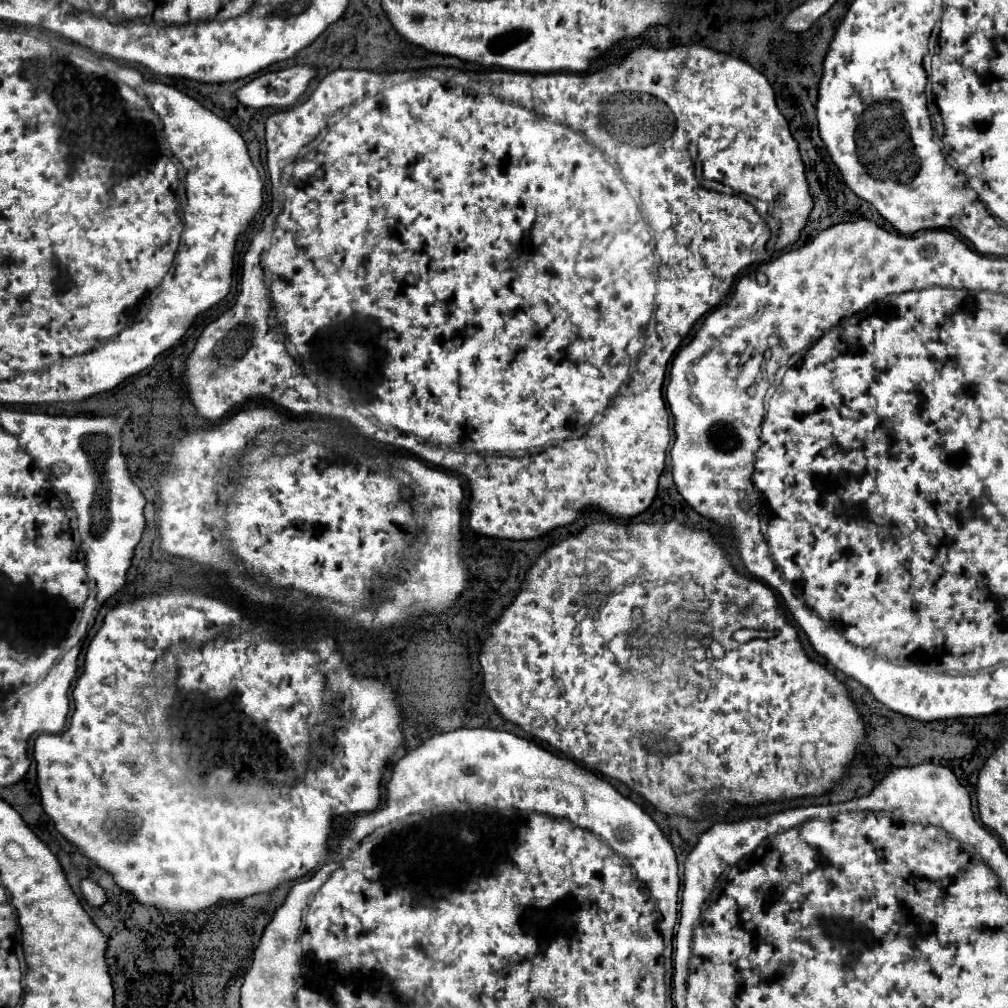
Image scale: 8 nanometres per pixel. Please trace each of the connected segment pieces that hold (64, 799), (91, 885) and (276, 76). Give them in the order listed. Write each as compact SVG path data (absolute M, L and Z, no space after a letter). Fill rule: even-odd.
M158 591L138 601L122 603L114 607L106 615L102 629L96 633L92 643L88 645L86 661L84 661L84 675L78 679L74 687L76 711L72 715L70 729L61 735L42 734L34 743L34 757L38 763L38 789L40 789L44 811L52 817L52 821L56 823L56 829L70 843L74 843L88 859L96 861L98 867L110 871L114 875L114 881L122 889L130 891L142 905L154 905L158 909L174 911L174 913L184 913L184 911L196 913L204 907L216 905L222 899L240 901L256 893L270 893L280 883L304 877L326 857L328 837L332 833L334 817L338 815L352 817L358 813L370 813L372 809L378 807L382 769L388 757L394 753L394 749L400 747L404 741L404 735L400 729L402 717L394 703L394 693L390 691L390 687L384 681L354 677L350 673L350 666L337 650L336 641L323 630L309 635L306 644L300 646L312 649L320 657L318 661L318 657L306 649L292 651L290 647L270 639L268 634L272 633L262 629L254 621L249 629L248 627L250 627L248 621L234 607L218 599L212 599L200 591ZM216 637L224 637L224 639L205 645ZM157 699L164 701L168 706L162 709ZM331 703L340 709L342 715L333 723L326 723L328 719L336 715L336 713L328 713L327 705L324 709L324 704ZM168 755L176 759L176 765L168 763ZM215 757L220 757L220 761L228 761L228 763L238 761L240 763L238 770L231 770L235 769L236 765L232 766L225 762L217 764L214 760L207 759Z
M82 879L82 881L80 881L80 891L82 891L84 899L86 899L90 905L94 905L94 907L100 907L100 905L106 901L104 889L102 889L98 883L94 883L92 879Z
M294 65L288 69L270 71L254 77L236 91L236 99L254 109L262 107L292 107L316 77L314 65Z

